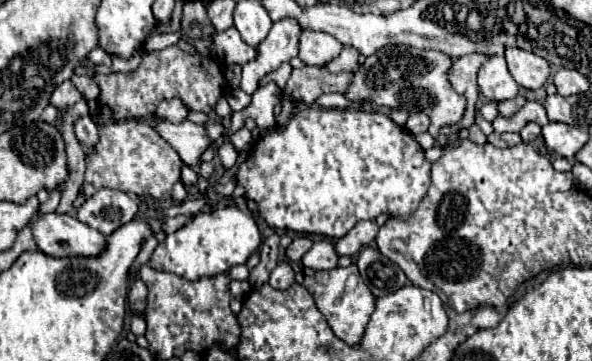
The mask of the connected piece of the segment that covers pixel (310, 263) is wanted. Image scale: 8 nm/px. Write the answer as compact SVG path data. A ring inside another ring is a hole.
M330 240L316 242L302 258L302 264L312 270L332 270L338 266L338 254Z

